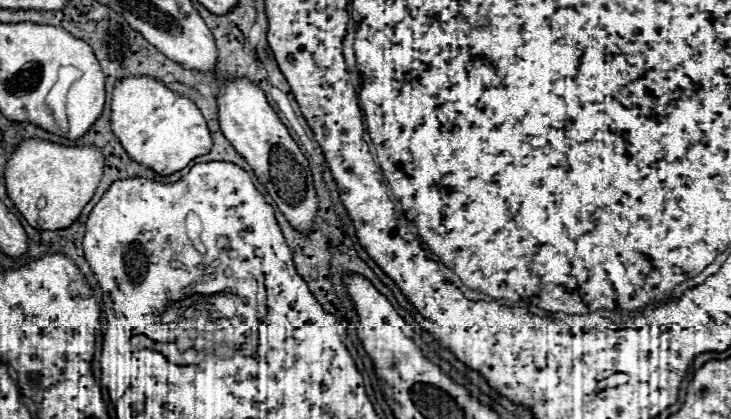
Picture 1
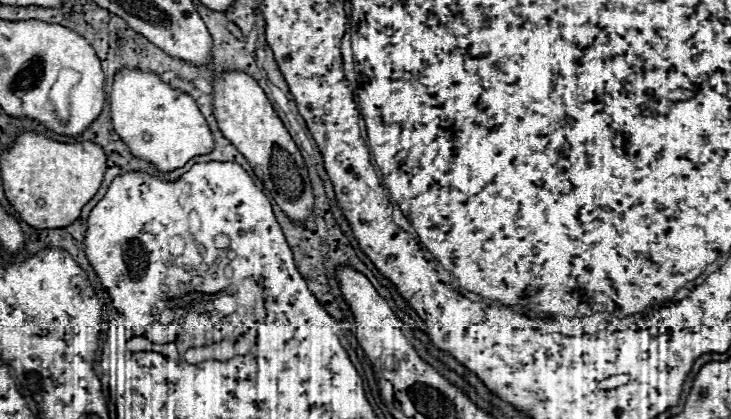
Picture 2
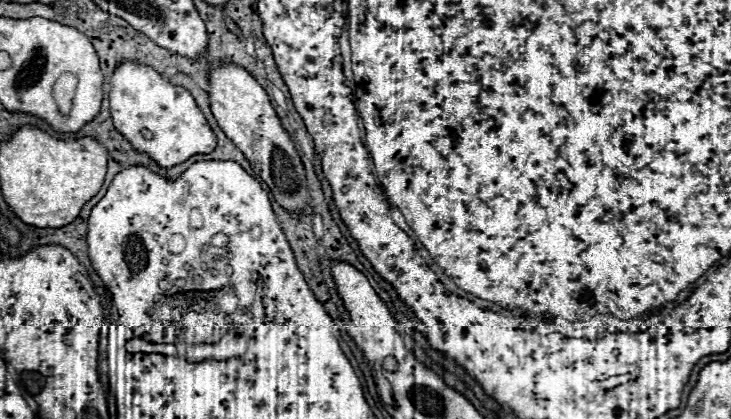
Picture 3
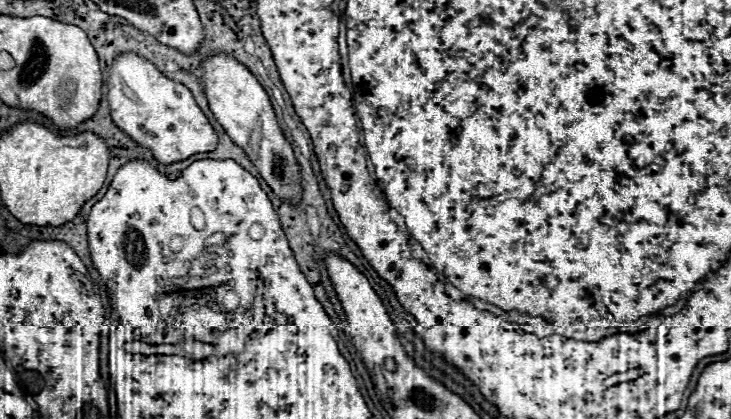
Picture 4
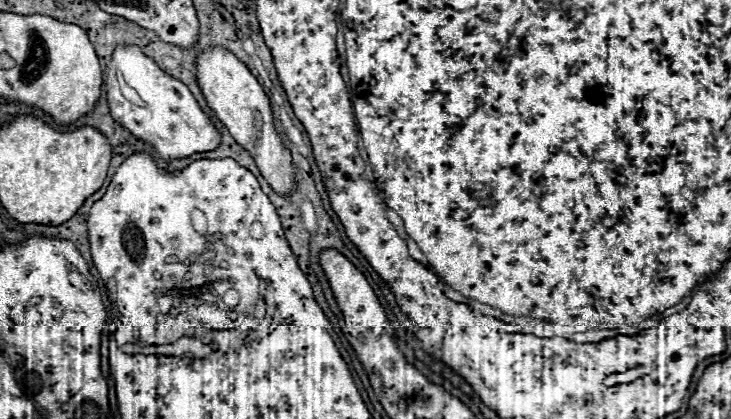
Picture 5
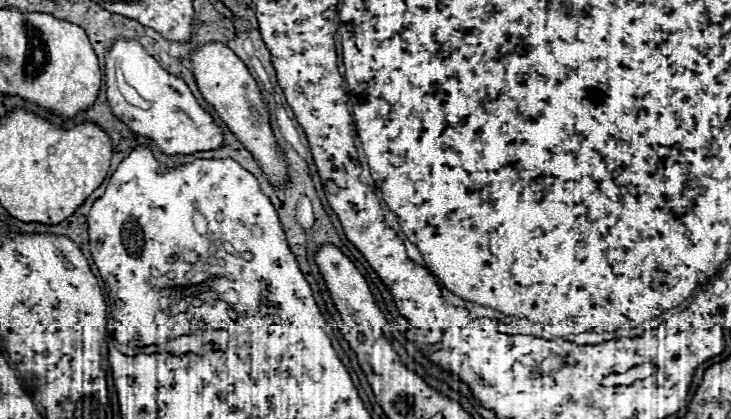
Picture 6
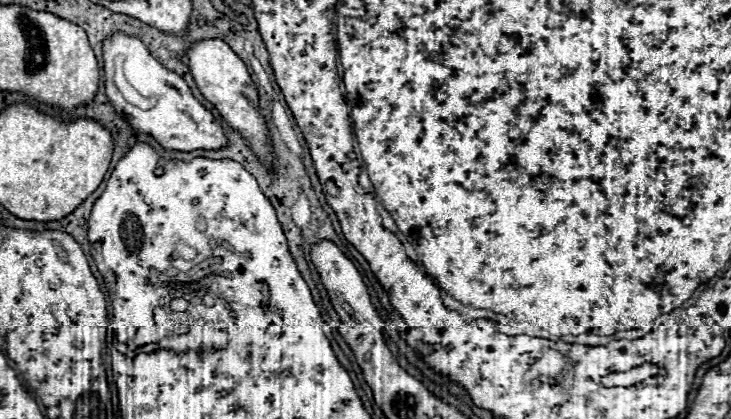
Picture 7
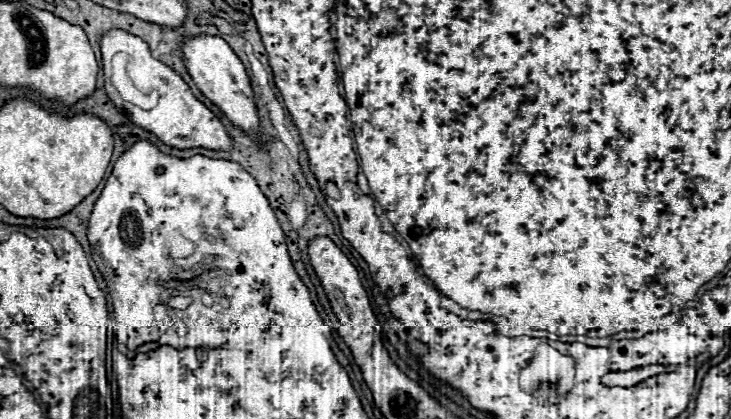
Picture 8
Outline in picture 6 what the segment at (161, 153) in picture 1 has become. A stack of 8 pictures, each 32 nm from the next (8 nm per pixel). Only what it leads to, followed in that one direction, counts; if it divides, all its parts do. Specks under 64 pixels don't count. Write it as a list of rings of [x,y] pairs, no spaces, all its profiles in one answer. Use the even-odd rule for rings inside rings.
[[[118,40],[110,48],[106,56],[106,94],[108,102],[112,104],[112,114],[118,120],[124,120],[132,132],[138,136],[144,136],[152,140],[158,150],[166,156],[176,156],[176,154],[194,154],[194,152],[206,152],[206,150],[216,150],[222,146],[222,132],[214,124],[212,116],[200,108],[196,98],[192,96],[190,88],[184,84],[184,80],[168,74],[166,70],[160,68],[160,64],[144,52],[144,48],[134,42],[134,40]],[[116,66],[132,70],[132,88],[138,90],[138,94],[148,100],[152,106],[148,110],[136,108],[124,100],[116,86]]]

